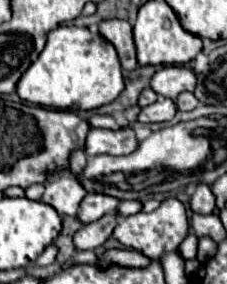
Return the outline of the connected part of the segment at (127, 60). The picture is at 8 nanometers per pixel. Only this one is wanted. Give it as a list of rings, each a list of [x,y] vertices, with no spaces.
[[[110,19],[100,23],[100,35],[106,37],[118,51],[122,69],[132,71],[138,67],[136,61],[136,49],[134,49],[134,39],[132,39],[132,25],[122,19]]]

